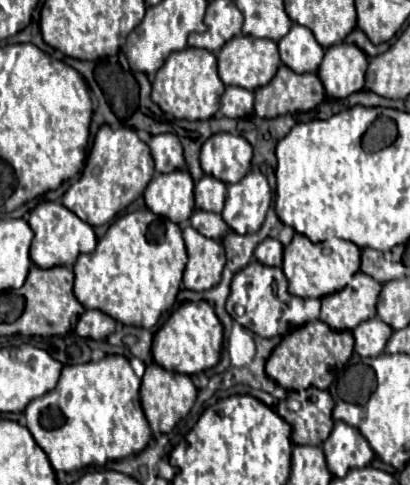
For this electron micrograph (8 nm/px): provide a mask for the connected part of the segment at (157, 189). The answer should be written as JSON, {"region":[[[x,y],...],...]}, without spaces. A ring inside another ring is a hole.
{"region":[[[185,170],[155,174],[145,190],[145,204],[153,214],[165,216],[175,224],[189,220],[195,208],[191,174]]]}

